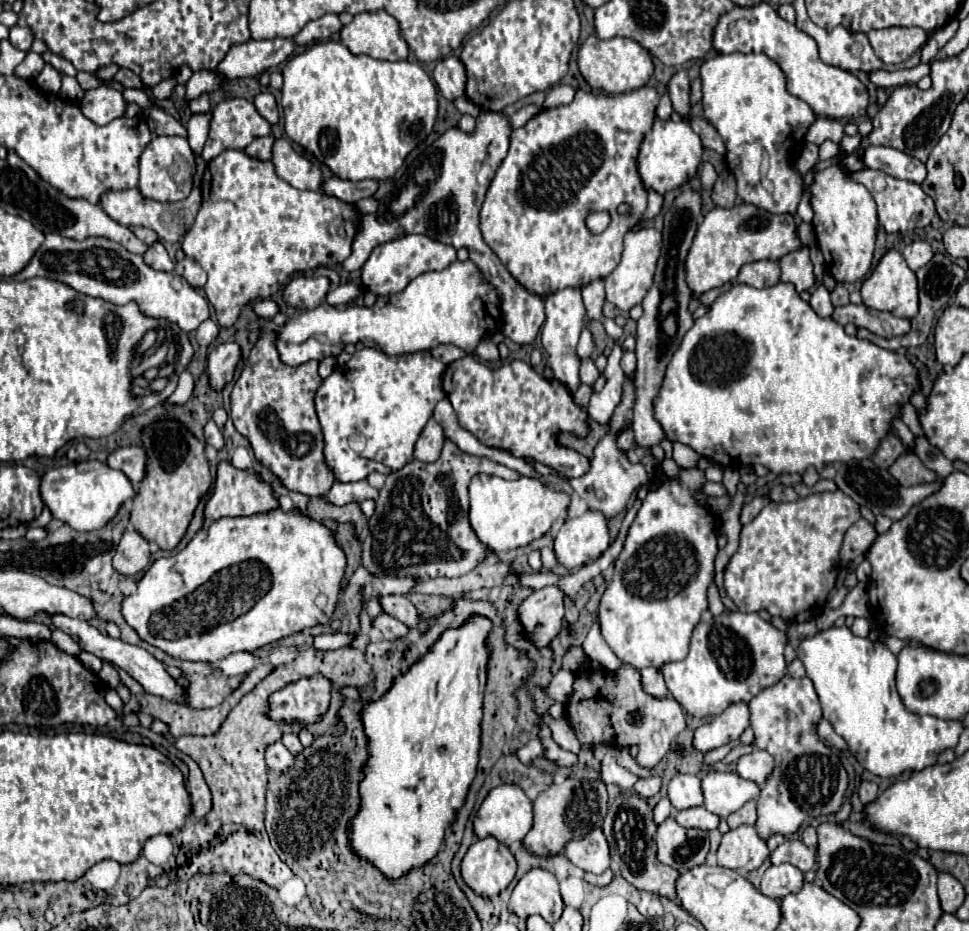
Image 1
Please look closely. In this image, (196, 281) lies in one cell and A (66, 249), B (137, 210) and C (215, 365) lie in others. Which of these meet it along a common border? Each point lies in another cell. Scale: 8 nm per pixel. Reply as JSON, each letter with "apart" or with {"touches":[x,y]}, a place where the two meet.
{"A":{"touches":[187,281]},"B":"apart","C":"apart"}

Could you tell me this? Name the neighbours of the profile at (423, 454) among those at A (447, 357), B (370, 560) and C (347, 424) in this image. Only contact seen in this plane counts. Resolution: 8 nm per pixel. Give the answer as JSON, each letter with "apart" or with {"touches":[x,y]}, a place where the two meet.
{"A":"apart","B":{"touches":[434,460]},"C":{"touches":[417,438]}}

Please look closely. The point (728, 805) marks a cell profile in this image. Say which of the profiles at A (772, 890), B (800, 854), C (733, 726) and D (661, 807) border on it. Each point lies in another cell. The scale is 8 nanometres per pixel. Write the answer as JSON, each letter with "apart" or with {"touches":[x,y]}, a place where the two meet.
{"A":"apart","B":"apart","C":"apart","D":"apart"}

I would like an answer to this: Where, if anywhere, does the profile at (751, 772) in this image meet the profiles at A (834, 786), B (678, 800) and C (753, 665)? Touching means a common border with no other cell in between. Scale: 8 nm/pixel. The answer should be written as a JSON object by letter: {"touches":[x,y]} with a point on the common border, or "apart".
{"A":{"touches":[773,760]},"B":"apart","C":"apart"}

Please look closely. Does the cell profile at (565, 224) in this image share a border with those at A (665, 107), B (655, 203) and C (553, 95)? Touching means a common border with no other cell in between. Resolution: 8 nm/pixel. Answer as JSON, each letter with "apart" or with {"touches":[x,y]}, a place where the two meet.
{"A":{"touches":[657,105]},"B":{"touches":[644,210]},"C":{"touches":[562,104]}}

